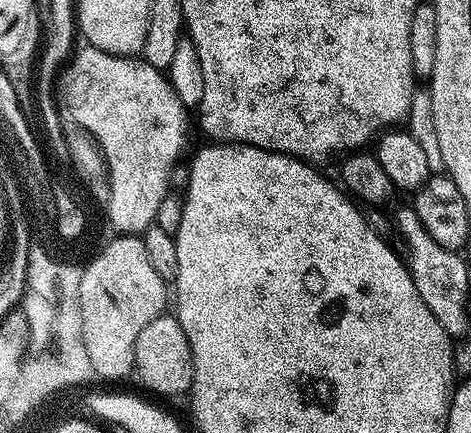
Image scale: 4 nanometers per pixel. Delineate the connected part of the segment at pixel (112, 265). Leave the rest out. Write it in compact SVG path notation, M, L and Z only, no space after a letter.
M141 237L121 239L119 243L110 248L108 254L103 255L95 266L90 266L84 274L83 287L79 307L81 308L81 322L83 323L83 339L85 340L85 352L89 352L89 364L96 375L103 378L123 378L135 369L135 349L137 348L137 336L145 328L145 324L152 322L154 318L164 313L169 306L168 283L149 264L149 256L145 252L145 244Z

